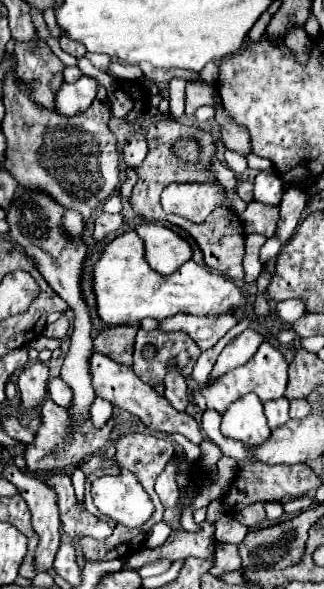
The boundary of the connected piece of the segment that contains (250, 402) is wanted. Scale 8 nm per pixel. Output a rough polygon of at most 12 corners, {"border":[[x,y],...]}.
{"border":[[244,395],[222,415],[222,431],[252,447],[270,437],[258,395]]}

